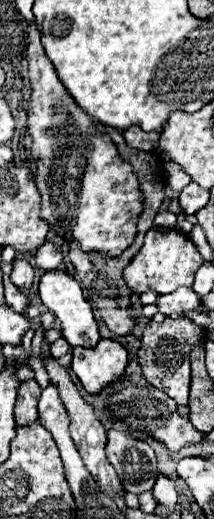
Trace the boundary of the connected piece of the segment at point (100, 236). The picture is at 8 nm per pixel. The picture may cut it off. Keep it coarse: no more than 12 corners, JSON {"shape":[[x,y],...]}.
{"shape":[[28,25],[40,217],[118,257],[138,179]]}

